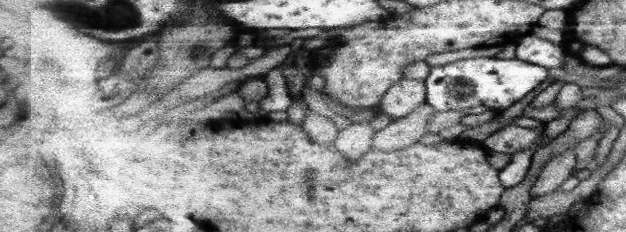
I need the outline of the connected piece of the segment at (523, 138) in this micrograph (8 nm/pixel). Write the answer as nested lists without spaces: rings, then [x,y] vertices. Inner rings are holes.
[[[543,121],[543,124],[541,128],[527,128],[511,123],[501,131],[494,133],[483,144],[489,151],[508,153],[512,157],[513,153],[527,149],[543,137],[547,122]]]

